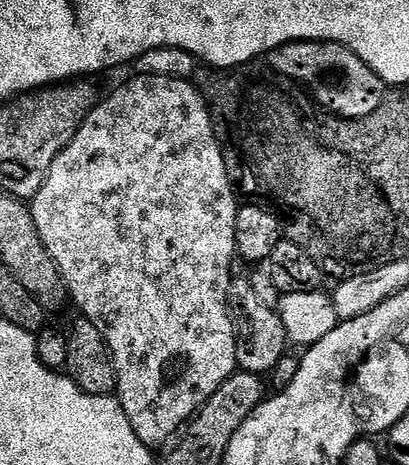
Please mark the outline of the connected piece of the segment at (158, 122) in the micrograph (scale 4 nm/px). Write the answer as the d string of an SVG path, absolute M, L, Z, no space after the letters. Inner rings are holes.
M138 77L120 85L108 98L101 100L96 108L88 113L83 127L74 135L74 139L61 151L58 159L50 167L42 187L31 198L30 208L34 224L38 227L38 235L45 244L46 251L57 265L57 271L64 281L67 296L71 304L80 308L79 316L83 320L94 323L98 331L104 333L104 342L108 344L108 352L112 355L112 363L116 367L116 392L120 406L126 411L126 419L130 419L130 427L134 427L134 435L142 439L149 447L157 447L164 440L177 434L208 399L238 369L236 363L236 323L228 308L228 289L234 278L232 260L237 260L236 252L236 210L238 194L228 178L226 163L222 159L220 141L216 137L216 129L212 126L212 116L199 88L191 80L170 80L168 77ZM182 361L188 363L186 375L180 375Z

